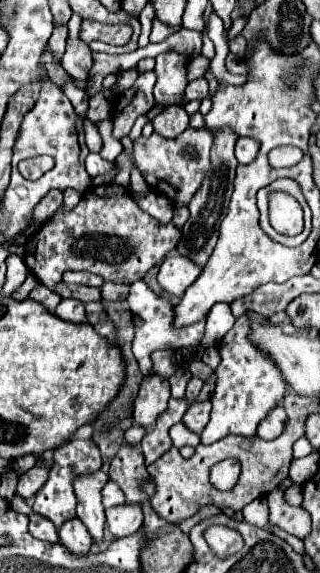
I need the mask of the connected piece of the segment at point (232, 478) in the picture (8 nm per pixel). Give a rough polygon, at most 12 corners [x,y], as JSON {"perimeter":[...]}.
{"perimeter":[[236,458],[214,464],[210,482],[218,490],[232,490],[241,464]]}

